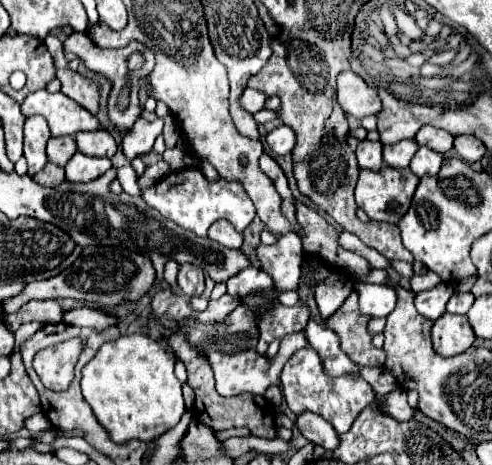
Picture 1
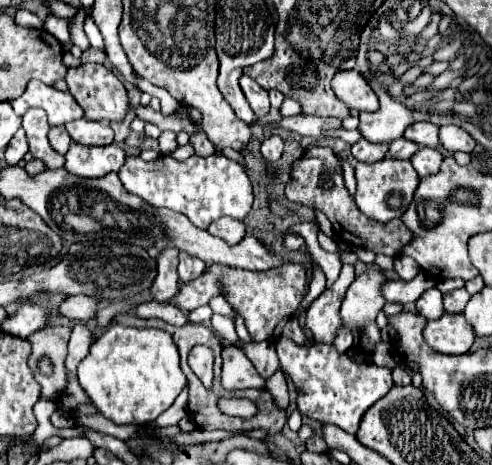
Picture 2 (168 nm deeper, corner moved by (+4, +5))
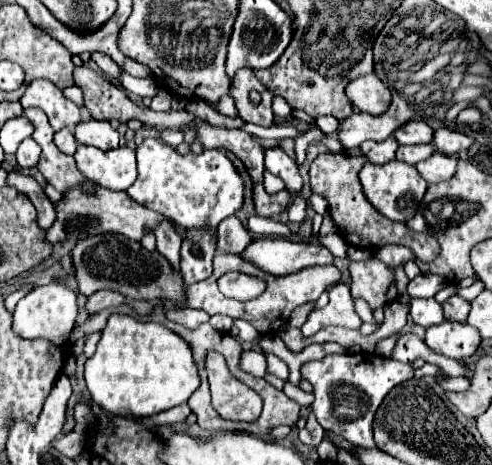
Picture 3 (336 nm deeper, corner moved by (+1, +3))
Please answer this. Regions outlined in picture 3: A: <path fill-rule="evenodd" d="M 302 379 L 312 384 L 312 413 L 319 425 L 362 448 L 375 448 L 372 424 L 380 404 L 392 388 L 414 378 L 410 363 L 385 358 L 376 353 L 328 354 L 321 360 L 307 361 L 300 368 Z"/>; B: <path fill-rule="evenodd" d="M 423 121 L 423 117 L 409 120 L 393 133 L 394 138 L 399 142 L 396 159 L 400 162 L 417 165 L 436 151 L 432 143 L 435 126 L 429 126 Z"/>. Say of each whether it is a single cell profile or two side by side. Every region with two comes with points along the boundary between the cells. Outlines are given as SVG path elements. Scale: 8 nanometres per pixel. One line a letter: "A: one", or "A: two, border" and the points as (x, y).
A: one
B: two, border (432, 144), (415, 144), (399, 145)

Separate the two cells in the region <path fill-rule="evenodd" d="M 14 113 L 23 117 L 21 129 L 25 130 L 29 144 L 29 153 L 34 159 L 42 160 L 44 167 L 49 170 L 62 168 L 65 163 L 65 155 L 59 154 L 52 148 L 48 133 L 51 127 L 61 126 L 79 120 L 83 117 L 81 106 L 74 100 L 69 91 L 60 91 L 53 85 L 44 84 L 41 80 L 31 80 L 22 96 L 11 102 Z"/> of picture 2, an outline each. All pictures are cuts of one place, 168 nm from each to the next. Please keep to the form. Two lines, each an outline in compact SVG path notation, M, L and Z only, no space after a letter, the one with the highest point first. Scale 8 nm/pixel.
M31 80L28 82L27 88L22 96L12 100L11 102L14 113L17 116L23 117L24 113L31 108L41 108L47 114L47 120L51 127L61 126L79 120L83 117L83 110L81 106L74 100L69 91L60 91L53 87L53 85L44 84L41 80Z
M31 108L23 115L21 129L25 130L29 144L29 153L34 159L42 160L44 167L49 170L62 168L65 155L59 154L52 148L48 133L51 129L45 110Z

